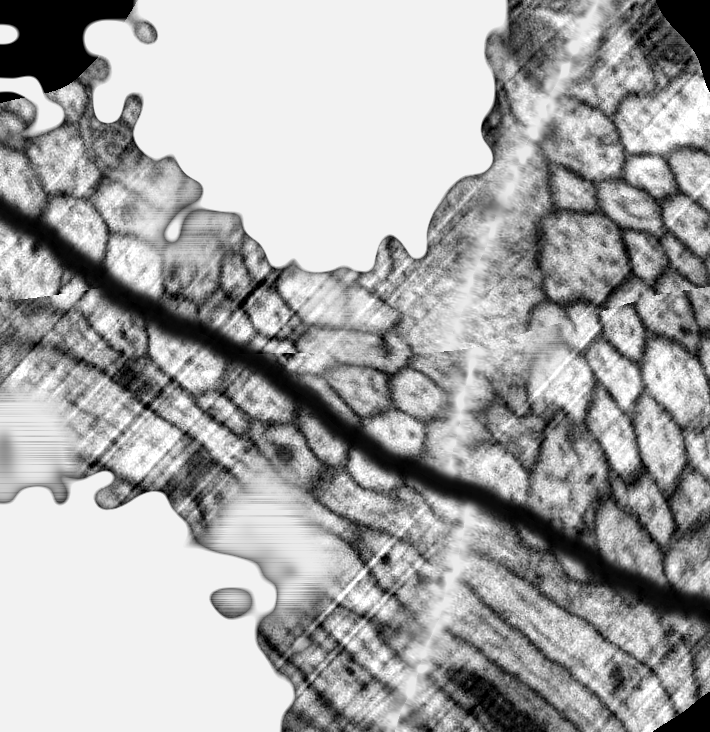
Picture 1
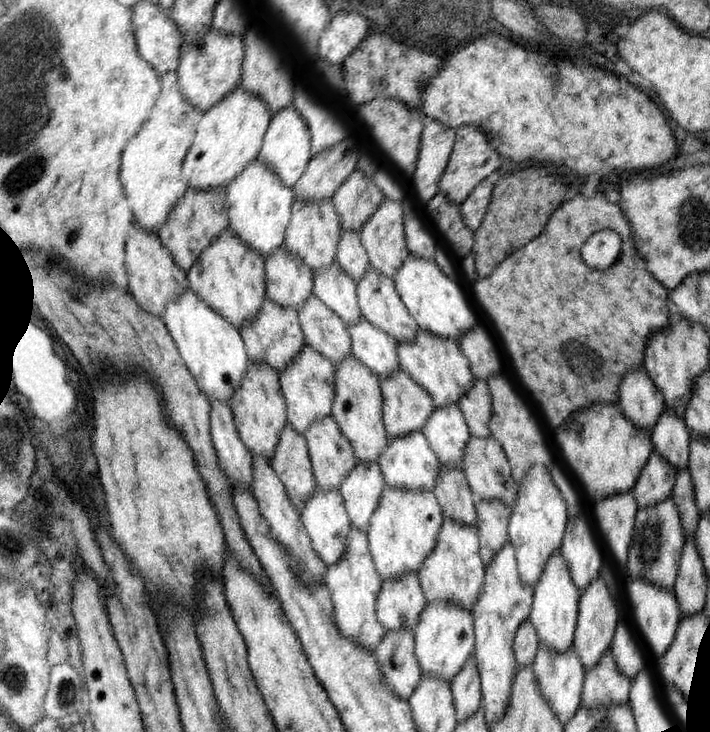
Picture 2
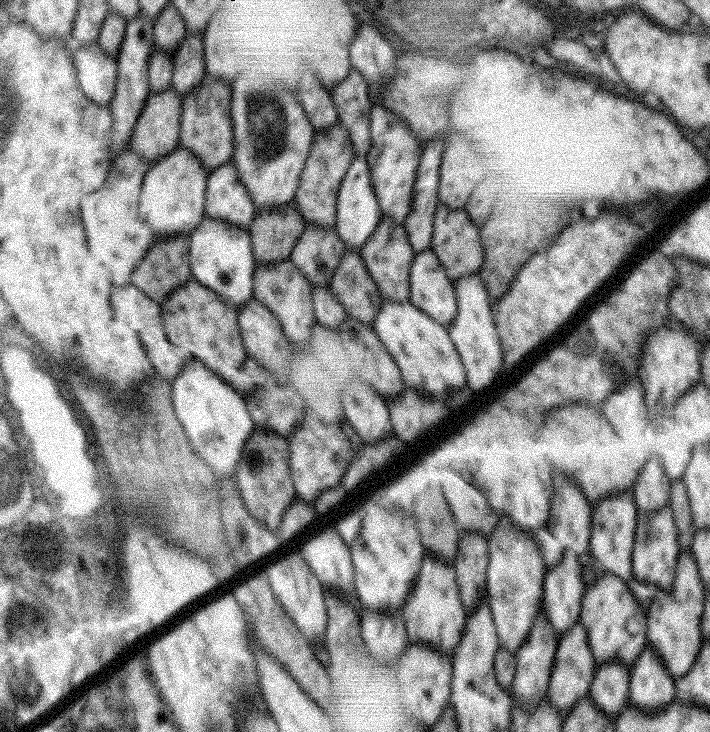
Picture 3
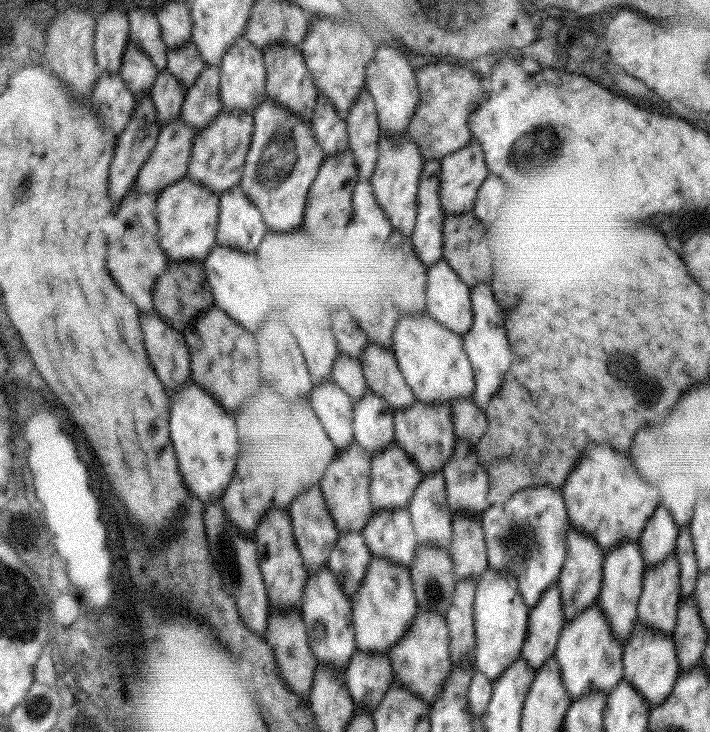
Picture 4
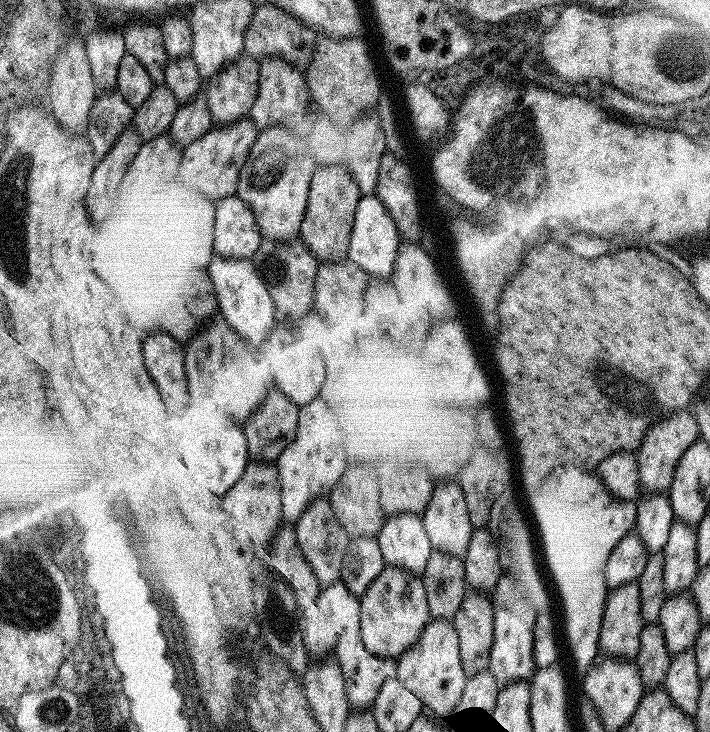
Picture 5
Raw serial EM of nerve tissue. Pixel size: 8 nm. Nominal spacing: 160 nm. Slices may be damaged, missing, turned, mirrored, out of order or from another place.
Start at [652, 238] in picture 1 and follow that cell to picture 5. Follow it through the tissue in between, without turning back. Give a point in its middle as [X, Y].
[626, 563]

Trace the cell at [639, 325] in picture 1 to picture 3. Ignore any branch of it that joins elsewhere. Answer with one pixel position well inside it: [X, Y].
[571, 526]

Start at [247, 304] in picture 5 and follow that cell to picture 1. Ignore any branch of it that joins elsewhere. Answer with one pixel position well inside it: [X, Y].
[132, 275]

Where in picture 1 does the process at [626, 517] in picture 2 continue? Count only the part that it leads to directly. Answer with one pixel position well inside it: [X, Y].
[664, 305]

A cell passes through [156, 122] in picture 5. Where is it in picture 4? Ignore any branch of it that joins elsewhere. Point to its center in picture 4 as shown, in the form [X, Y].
[168, 92]

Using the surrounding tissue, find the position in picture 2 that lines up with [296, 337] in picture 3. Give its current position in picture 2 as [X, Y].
[321, 318]

